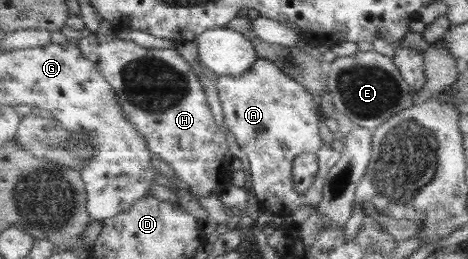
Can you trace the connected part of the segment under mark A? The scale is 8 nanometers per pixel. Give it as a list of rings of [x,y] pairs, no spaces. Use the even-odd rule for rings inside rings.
[[[262,57],[240,77],[218,74],[215,86],[223,105],[225,125],[250,163],[252,186],[261,211],[283,218],[306,205],[316,209],[324,199],[324,183],[330,171],[341,161],[343,152],[324,149],[328,145],[320,137],[320,106],[314,101],[314,94],[282,71],[278,64]],[[306,152],[318,156],[320,172],[312,187],[302,195],[294,184],[293,164],[300,154]]]

